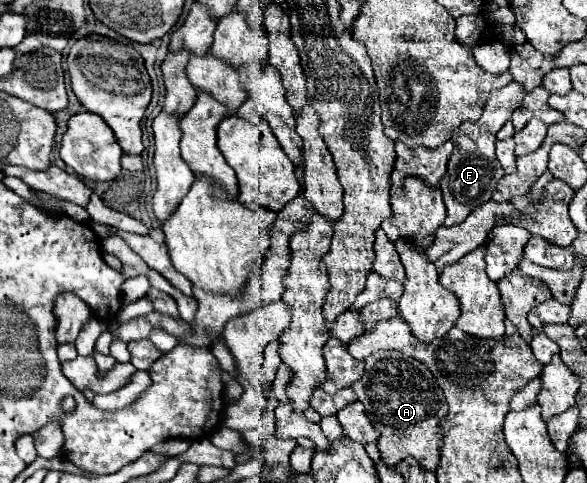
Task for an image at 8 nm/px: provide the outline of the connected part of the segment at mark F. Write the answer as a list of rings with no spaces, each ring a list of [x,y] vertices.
[[[514,81],[498,91],[492,91],[480,121],[476,121],[476,123],[466,121],[464,125],[460,125],[460,129],[454,131],[454,135],[452,135],[454,151],[448,161],[448,171],[438,185],[442,191],[442,197],[444,197],[446,209],[448,209],[448,217],[444,223],[446,227],[462,223],[476,205],[490,201],[498,181],[504,177],[504,171],[500,169],[500,163],[496,161],[496,155],[494,155],[496,133],[512,117],[512,113],[520,107],[520,101],[524,99],[524,95],[526,95],[524,87],[516,85]]]

